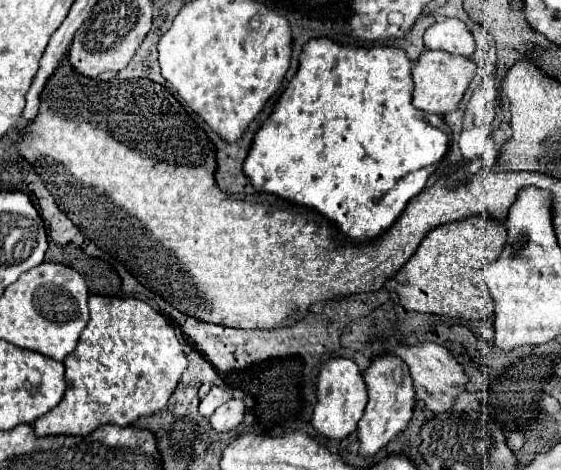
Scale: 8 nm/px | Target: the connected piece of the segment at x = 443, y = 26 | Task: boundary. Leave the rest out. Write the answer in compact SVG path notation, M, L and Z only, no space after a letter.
M441 19L425 31L425 47L439 49L447 53L457 53L463 57L473 57L475 41L469 29L459 19Z

